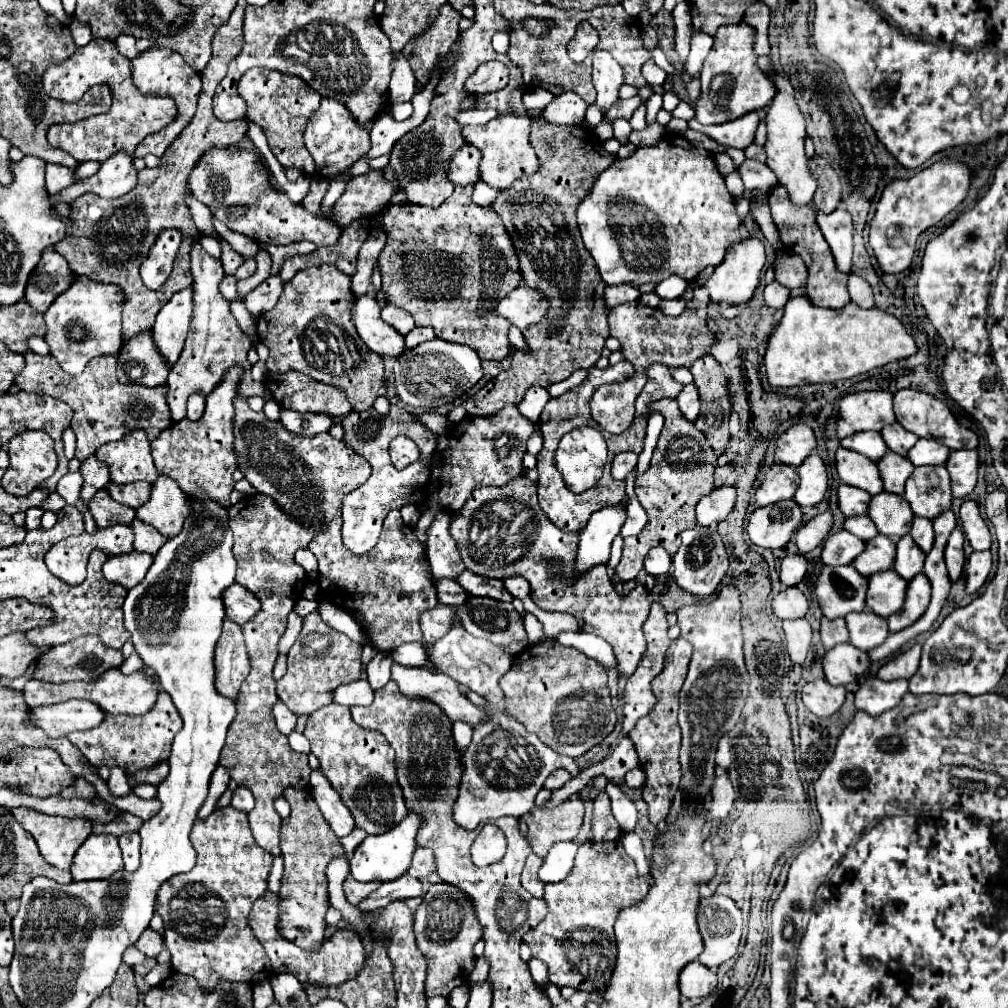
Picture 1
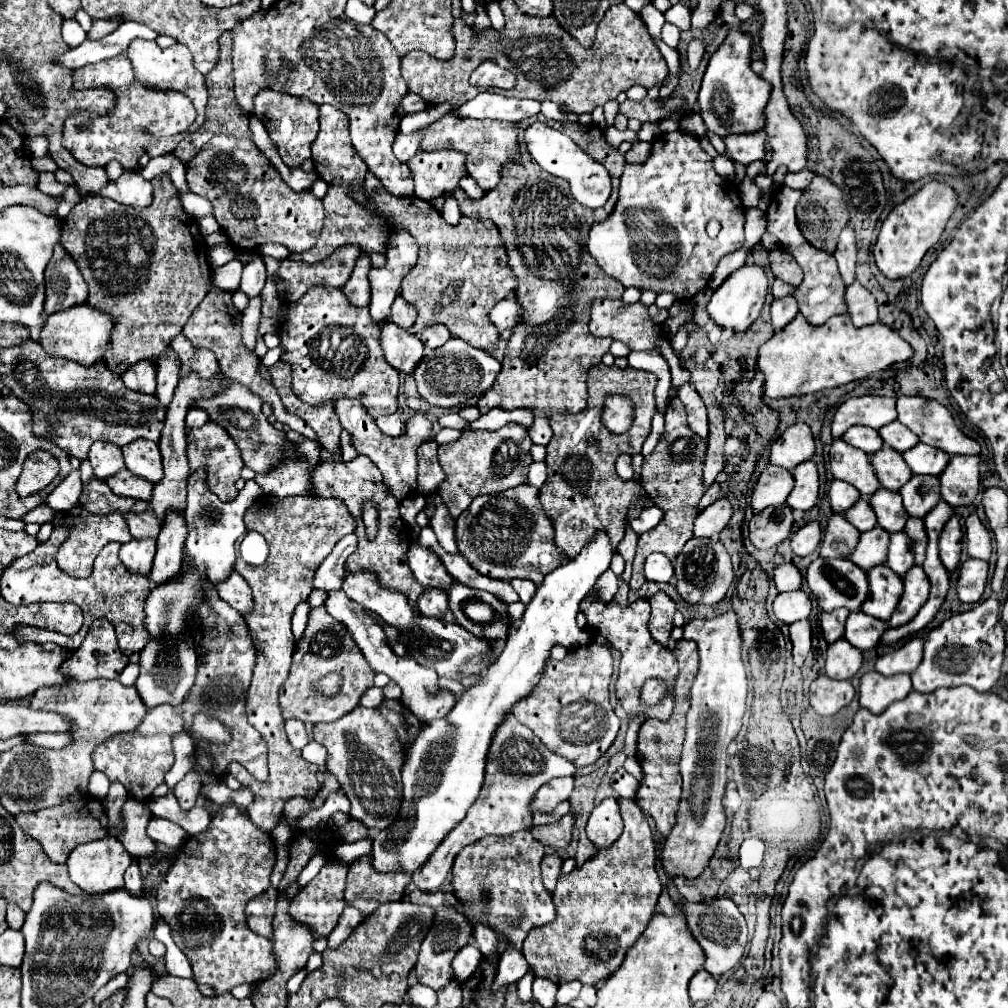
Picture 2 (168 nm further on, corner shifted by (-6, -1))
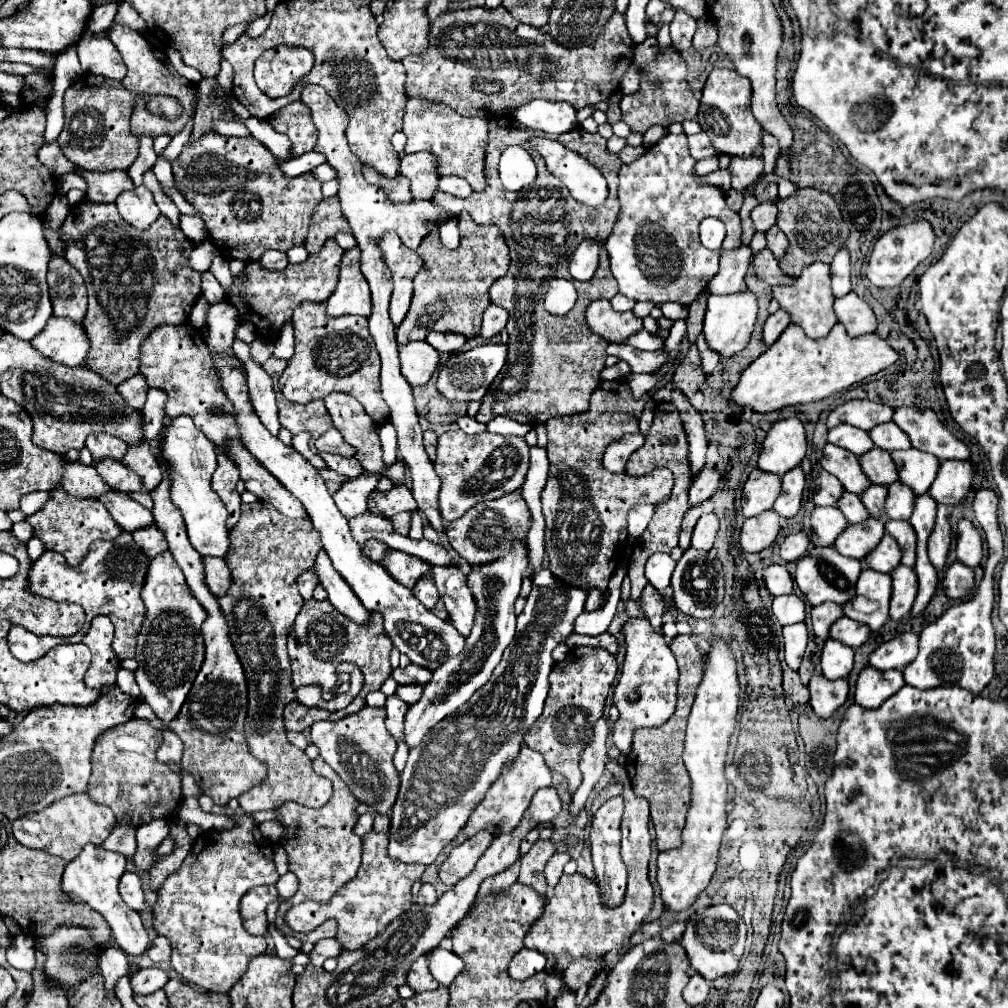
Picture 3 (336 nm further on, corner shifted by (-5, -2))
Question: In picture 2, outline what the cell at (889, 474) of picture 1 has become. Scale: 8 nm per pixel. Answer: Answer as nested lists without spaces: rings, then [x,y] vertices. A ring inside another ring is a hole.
[[[883,447],[877,453],[873,453],[871,465],[875,469],[875,475],[881,483],[881,487],[885,487],[889,491],[899,491],[907,483],[907,479],[913,477],[913,473],[907,467],[907,463],[903,461],[901,453],[895,449],[889,449],[889,447]]]

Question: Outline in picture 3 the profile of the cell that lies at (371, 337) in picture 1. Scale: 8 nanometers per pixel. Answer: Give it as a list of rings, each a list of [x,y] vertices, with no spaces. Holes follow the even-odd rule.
[[[426,342],[404,344],[398,348],[398,356],[400,356],[400,372],[412,386],[426,384],[440,362],[440,354]]]

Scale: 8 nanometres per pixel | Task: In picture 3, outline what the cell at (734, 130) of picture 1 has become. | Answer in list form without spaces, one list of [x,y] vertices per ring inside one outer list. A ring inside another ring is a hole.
[[[754,154],[746,156],[746,158],[730,156],[728,170],[732,174],[732,188],[738,190],[738,192],[744,192],[762,174],[762,158],[754,156]]]

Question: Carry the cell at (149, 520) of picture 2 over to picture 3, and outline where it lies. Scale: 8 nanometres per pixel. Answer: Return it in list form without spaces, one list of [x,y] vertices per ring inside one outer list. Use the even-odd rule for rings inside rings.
[[[116,490],[108,492],[106,496],[100,496],[98,498],[112,514],[112,518],[120,524],[122,530],[126,532],[134,532],[134,530],[140,530],[140,528],[146,528],[150,526],[154,520],[152,520],[152,512],[142,508],[138,502],[130,500],[128,494],[120,494]]]

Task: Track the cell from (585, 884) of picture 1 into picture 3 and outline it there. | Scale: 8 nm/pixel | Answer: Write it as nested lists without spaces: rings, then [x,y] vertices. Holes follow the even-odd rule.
[[[624,788],[622,798],[624,798],[624,816],[621,821],[620,853],[628,870],[624,902],[618,906],[608,906],[600,894],[600,884],[582,874],[564,874],[556,884],[556,888],[552,890],[552,896],[546,900],[546,904],[550,904],[550,912],[544,912],[544,916],[540,918],[542,944],[538,944],[538,952],[550,954],[552,970],[546,972],[558,978],[562,978],[562,972],[574,960],[580,958],[600,960],[610,950],[620,946],[626,938],[630,938],[638,930],[646,914],[652,910],[654,888],[648,880],[648,862],[652,850],[652,838],[648,828],[650,820],[648,802],[636,798],[632,788]]]

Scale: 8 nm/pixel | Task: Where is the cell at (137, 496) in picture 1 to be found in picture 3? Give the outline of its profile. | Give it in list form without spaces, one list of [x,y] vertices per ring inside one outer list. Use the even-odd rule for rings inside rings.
[[[100,460],[98,464],[94,464],[98,474],[102,476],[102,480],[112,488],[112,490],[120,490],[120,492],[138,492],[142,490],[142,480],[138,474],[130,472],[130,468],[126,468],[120,460]]]

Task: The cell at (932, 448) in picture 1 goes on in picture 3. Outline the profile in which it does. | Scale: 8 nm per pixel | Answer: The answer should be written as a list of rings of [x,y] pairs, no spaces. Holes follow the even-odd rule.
[[[910,448],[910,450],[894,450],[892,460],[898,466],[900,482],[908,484],[916,494],[926,494],[930,484],[936,478],[940,468],[940,460],[930,456],[928,452]]]

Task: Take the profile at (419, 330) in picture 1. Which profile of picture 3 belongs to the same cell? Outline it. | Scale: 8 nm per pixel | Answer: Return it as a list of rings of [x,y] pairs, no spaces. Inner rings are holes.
[[[430,332],[426,336],[426,342],[436,348],[438,352],[458,352],[466,338],[462,334],[440,334],[440,332]]]

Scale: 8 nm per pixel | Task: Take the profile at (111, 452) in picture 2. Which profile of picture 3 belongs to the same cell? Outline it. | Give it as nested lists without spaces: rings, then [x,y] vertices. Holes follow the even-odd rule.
[[[94,434],[86,438],[86,448],[92,452],[92,458],[104,460],[104,458],[114,458],[114,460],[122,460],[122,456],[126,454],[128,444],[122,444],[122,440],[114,438],[114,436],[106,436],[106,434]]]

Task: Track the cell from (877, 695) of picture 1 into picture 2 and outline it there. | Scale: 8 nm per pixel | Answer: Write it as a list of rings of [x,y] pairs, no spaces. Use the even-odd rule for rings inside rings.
[[[871,671],[861,677],[859,703],[861,707],[873,713],[883,713],[891,703],[905,699],[909,691],[911,691],[911,677],[907,673],[885,677],[879,675],[877,671]]]

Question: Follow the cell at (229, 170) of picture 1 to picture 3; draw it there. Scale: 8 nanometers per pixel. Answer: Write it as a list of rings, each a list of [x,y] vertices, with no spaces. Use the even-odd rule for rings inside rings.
[[[208,132],[198,142],[184,146],[182,154],[172,164],[172,172],[180,194],[198,208],[202,220],[206,222],[208,236],[218,240],[222,250],[228,250],[228,252],[222,252],[226,260],[238,258],[244,262],[254,262],[268,248],[286,252],[292,246],[302,246],[306,242],[308,228],[312,224],[312,214],[318,202],[322,200],[320,182],[310,172],[304,176],[288,178],[276,166],[272,152],[254,138],[234,138],[234,136]],[[194,184],[218,184],[218,188],[212,194],[204,194],[204,192],[194,194]]]

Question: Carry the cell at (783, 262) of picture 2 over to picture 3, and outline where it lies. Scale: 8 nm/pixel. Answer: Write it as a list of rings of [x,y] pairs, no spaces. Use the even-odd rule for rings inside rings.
[[[764,248],[762,252],[758,252],[754,256],[754,272],[758,278],[762,278],[764,282],[768,282],[770,286],[778,286],[778,284],[794,284],[796,282],[796,276],[786,276],[782,270],[780,270],[780,264],[778,260],[774,258],[774,254]]]

